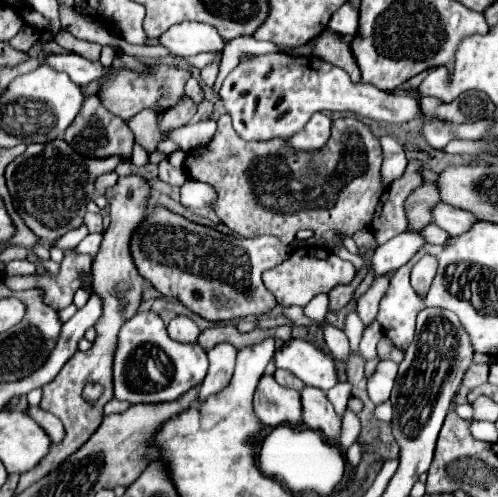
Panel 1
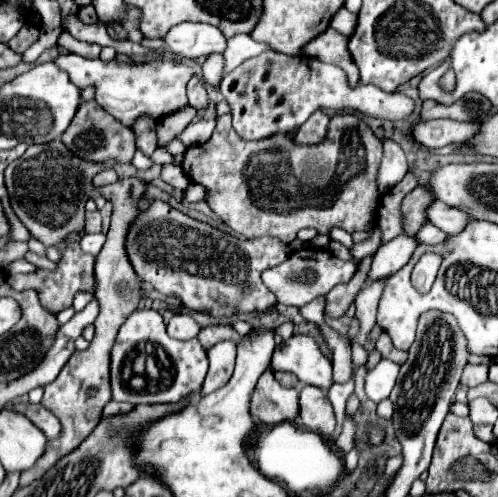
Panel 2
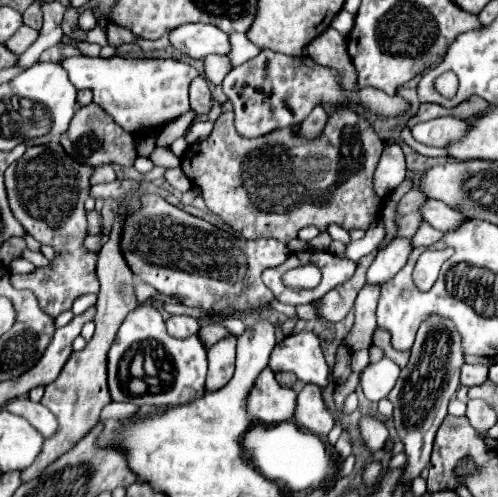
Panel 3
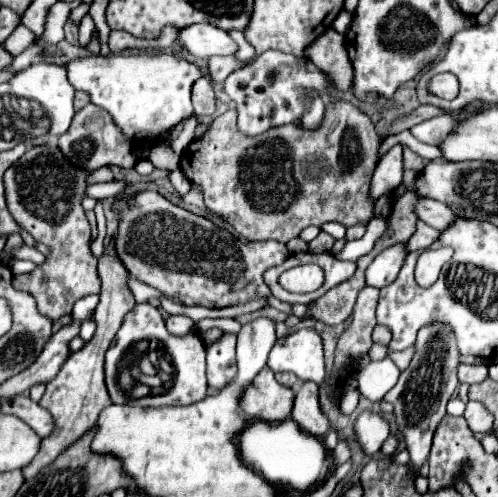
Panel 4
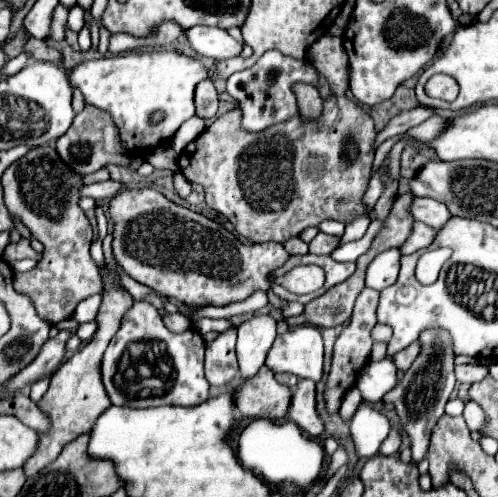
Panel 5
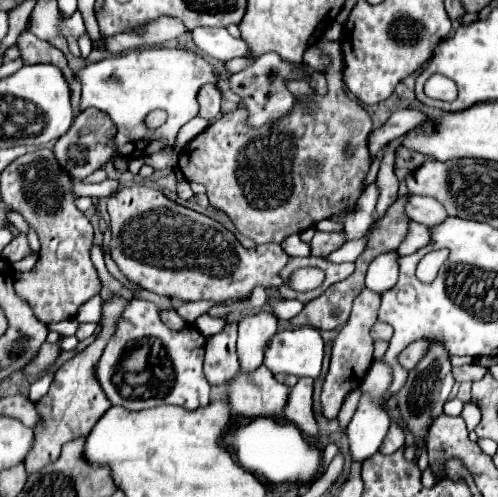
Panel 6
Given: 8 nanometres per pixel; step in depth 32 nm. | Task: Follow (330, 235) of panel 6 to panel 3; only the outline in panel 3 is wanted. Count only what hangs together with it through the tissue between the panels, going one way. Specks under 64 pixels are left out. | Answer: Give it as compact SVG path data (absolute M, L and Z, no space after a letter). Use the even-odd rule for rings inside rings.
M320 232L314 240L308 242L309 248L314 251L326 251L330 248L330 244L332 244L332 238L328 232Z

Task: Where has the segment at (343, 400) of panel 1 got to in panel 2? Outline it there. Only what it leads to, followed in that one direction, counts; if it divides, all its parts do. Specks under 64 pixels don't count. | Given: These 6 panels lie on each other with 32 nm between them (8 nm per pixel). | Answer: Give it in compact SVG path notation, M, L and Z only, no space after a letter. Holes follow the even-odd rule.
M351 377L348 382L339 384L334 383L328 390L327 397L331 402L337 420L336 429L330 437L332 442L335 442L340 435L345 419L346 402L349 396L354 392L354 378Z

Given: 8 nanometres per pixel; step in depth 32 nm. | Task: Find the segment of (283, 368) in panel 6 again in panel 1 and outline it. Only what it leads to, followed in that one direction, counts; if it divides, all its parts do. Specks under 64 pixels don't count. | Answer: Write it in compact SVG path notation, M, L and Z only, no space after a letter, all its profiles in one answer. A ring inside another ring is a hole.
M292 338L284 342L284 346L274 354L274 364L276 368L284 368L298 376L306 386L314 386L324 392L338 384L334 358L324 354L308 338Z

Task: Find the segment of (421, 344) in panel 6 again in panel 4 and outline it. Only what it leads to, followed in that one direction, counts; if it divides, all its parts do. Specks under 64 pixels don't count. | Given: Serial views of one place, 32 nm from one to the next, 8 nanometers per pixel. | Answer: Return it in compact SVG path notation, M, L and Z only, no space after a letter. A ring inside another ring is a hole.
M415 345L403 351L390 351L388 350L388 356L392 358L392 362L400 368L400 370L404 370L404 368L408 368L408 364L410 364L410 360L412 360L412 356L414 356Z

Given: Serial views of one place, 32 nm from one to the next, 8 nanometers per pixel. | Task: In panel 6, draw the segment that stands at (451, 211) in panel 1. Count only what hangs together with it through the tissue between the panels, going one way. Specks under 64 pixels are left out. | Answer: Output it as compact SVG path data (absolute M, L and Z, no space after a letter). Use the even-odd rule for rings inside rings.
M408 194L406 198L408 198L406 216L414 222L420 222L420 224L432 228L434 224L444 222L444 218L448 216L438 200L432 200L428 196L416 196L416 194Z

